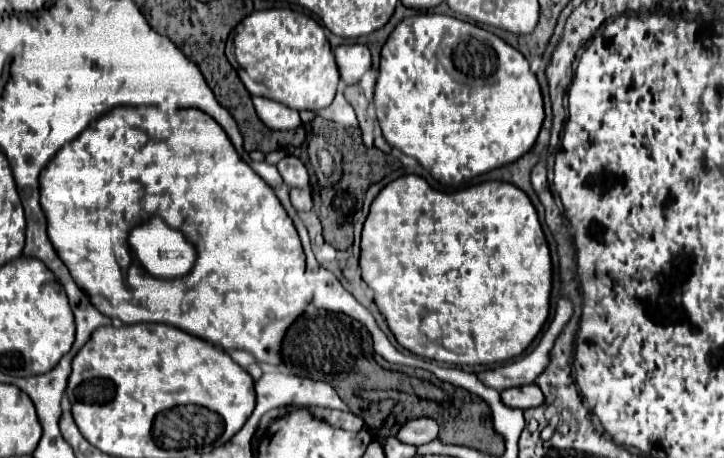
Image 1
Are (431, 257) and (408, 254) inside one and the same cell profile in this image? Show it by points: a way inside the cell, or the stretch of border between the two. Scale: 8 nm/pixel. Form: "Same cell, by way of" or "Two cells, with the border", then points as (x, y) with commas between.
Same cell, by way of (418, 258)

